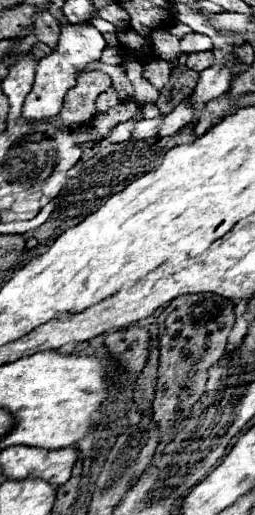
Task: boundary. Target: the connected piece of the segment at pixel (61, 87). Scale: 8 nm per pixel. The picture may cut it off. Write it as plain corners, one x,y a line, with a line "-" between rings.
66,24
66,26
62,26
60,40
58,40
56,48
52,50
52,54
38,60
34,86
32,86
32,90
26,96
24,106
22,106
22,116
28,122
52,120
54,116
58,116
58,110
62,108
62,100
64,100
66,92
76,86
78,74
82,74
88,64
100,60
100,54
106,48
106,42
94,26
86,24

